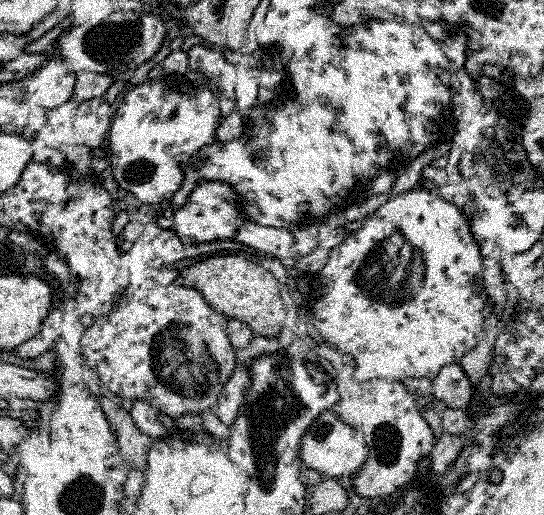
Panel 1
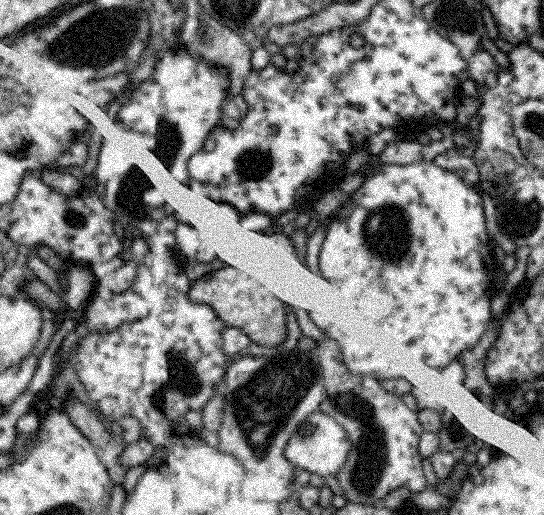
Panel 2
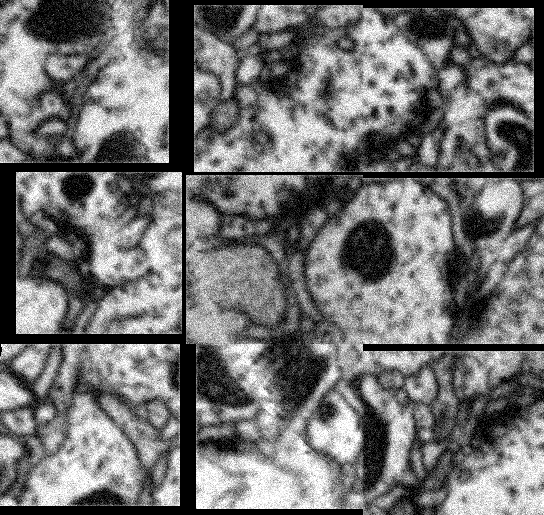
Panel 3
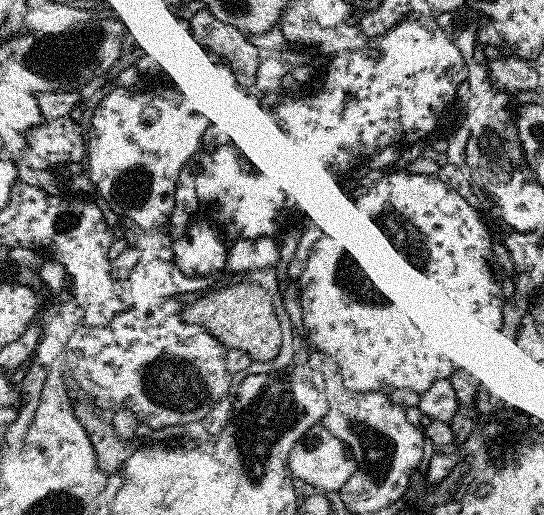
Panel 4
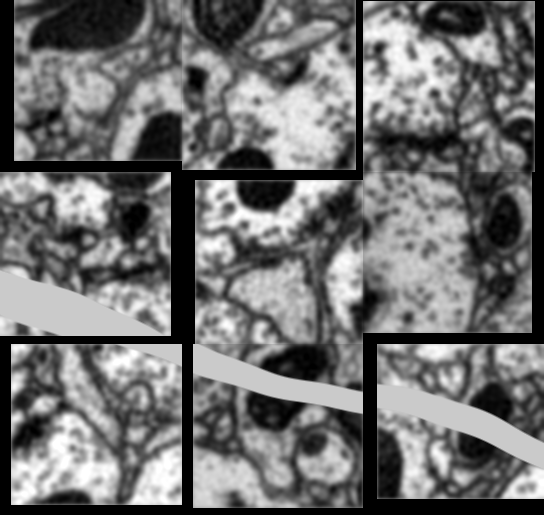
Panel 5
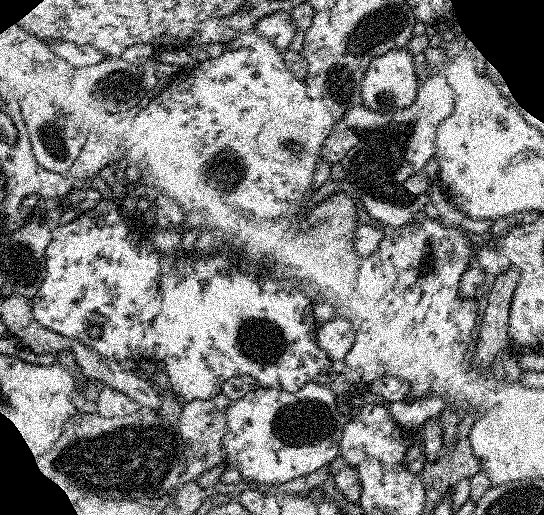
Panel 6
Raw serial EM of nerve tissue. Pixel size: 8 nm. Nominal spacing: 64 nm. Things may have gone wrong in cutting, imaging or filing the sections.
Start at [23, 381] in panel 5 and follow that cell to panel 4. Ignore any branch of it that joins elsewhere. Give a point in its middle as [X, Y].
[14, 355]

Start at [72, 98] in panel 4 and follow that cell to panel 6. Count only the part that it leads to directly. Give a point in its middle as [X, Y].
[267, 508]

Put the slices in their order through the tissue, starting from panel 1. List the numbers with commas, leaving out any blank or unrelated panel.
1, 4, 3, 2, 6, 5

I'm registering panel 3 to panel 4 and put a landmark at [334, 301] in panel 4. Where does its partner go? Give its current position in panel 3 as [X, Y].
[339, 276]

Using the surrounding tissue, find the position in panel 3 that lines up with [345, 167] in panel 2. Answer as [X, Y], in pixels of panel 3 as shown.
[327, 189]

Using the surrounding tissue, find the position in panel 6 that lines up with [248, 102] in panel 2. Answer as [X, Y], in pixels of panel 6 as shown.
[218, 381]

